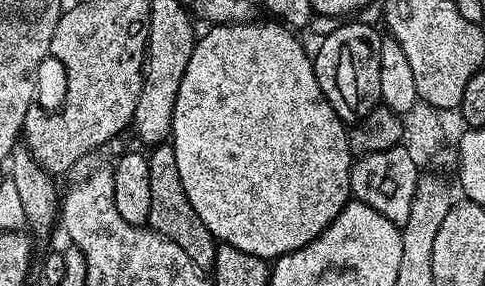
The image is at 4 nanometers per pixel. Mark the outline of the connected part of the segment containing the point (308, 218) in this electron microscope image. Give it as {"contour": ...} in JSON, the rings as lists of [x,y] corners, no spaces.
{"contour":[[[254,19],[245,22],[244,25],[213,25],[205,34],[196,38],[193,50],[191,51],[191,59],[187,62],[187,71],[183,71],[183,79],[179,83],[179,95],[175,95],[175,107],[173,108],[173,131],[171,134],[171,144],[175,151],[175,164],[179,167],[179,183],[183,183],[183,191],[187,195],[187,199],[191,203],[191,207],[195,207],[195,215],[199,215],[199,219],[203,219],[203,227],[207,227],[207,231],[211,231],[211,235],[216,237],[222,245],[230,245],[231,247],[239,247],[239,251],[247,251],[256,257],[264,257],[266,259],[276,259],[294,253],[303,248],[307,243],[311,243],[320,235],[334,219],[339,215],[339,211],[343,211],[343,207],[349,204],[351,194],[349,191],[349,172],[353,170],[355,160],[354,153],[349,149],[346,122],[341,120],[341,116],[331,107],[320,89],[319,80],[316,78],[316,71],[313,69],[314,58],[311,56],[310,50],[307,51],[299,42],[296,41],[294,34],[290,32],[286,26],[278,23],[273,19]]]}

